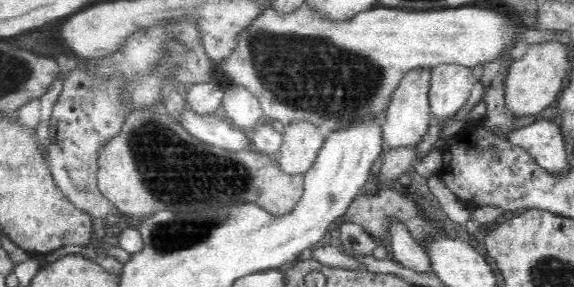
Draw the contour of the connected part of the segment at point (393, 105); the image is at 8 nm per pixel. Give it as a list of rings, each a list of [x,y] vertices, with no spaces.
[[[417,67],[410,70],[400,80],[388,104],[387,120],[381,124],[381,133],[386,148],[417,145],[427,134],[430,120],[429,86],[431,86],[430,68]]]

